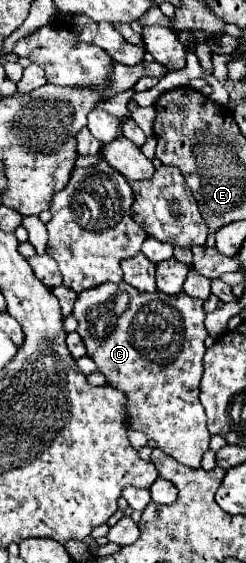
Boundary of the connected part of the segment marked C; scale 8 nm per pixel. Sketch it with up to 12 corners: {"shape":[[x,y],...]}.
{"shape":[[122,283],[74,319],[126,427],[200,467],[202,299]]}

